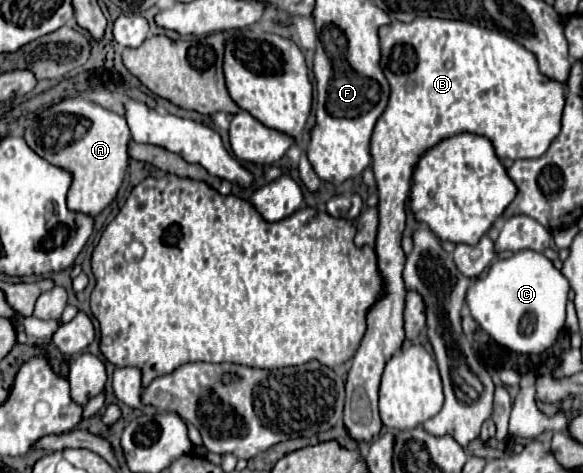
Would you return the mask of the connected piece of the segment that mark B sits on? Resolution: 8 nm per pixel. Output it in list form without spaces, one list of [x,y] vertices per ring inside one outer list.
[[[417,16],[417,20],[413,22],[391,22],[387,24],[385,28],[381,28],[379,32],[379,40],[381,40],[381,70],[385,72],[385,78],[389,80],[389,86],[391,86],[391,94],[389,94],[389,104],[385,108],[385,112],[381,114],[381,118],[377,120],[375,124],[375,130],[373,130],[373,136],[371,136],[371,168],[375,172],[375,182],[377,182],[377,190],[379,190],[379,230],[377,230],[377,240],[375,240],[375,252],[377,252],[377,268],[381,272],[381,278],[383,278],[383,296],[369,308],[367,312],[367,332],[361,340],[361,346],[357,350],[357,354],[353,356],[353,366],[349,370],[349,378],[347,378],[347,400],[345,400],[345,426],[349,430],[349,434],[355,438],[355,440],[365,440],[365,442],[371,442],[379,430],[381,430],[381,418],[379,418],[379,410],[377,410],[377,392],[379,392],[379,382],[381,382],[381,374],[383,374],[383,368],[387,364],[387,360],[401,348],[403,340],[405,340],[405,332],[403,332],[403,306],[405,306],[405,284],[403,284],[403,278],[401,278],[401,272],[403,272],[403,264],[405,264],[405,254],[403,254],[403,248],[401,248],[401,234],[403,234],[403,228],[405,228],[405,200],[409,196],[409,188],[411,188],[411,176],[413,176],[413,168],[419,160],[419,156],[433,148],[439,140],[443,138],[449,138],[449,136],[455,136],[455,134],[461,134],[461,132],[471,132],[471,134],[479,134],[479,136],[485,136],[491,140],[493,148],[495,148],[495,154],[503,160],[503,158],[511,158],[511,160],[517,160],[517,158],[539,158],[545,154],[545,150],[549,148],[549,144],[555,140],[555,136],[559,134],[561,130],[561,112],[563,112],[563,106],[565,106],[565,96],[563,96],[563,84],[555,82],[555,80],[549,80],[545,78],[539,68],[537,68],[537,60],[535,56],[523,48],[521,44],[517,44],[513,38],[505,36],[505,34],[499,34],[497,30],[487,30],[487,28],[479,28],[475,24],[469,24],[469,22],[463,22],[463,20],[443,20],[443,18],[433,18],[433,16],[427,16],[427,18],[421,18]]]

